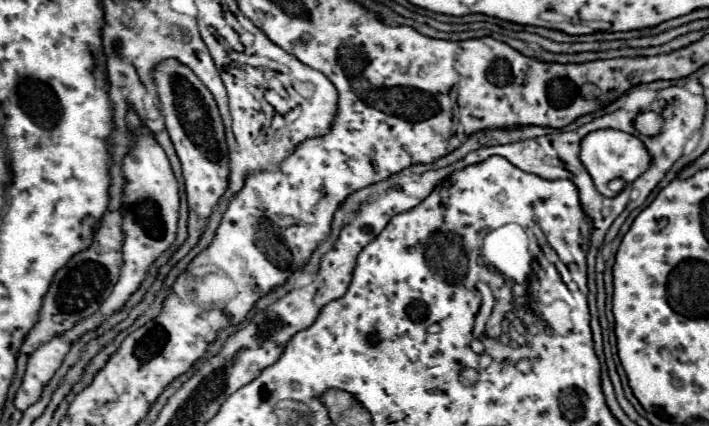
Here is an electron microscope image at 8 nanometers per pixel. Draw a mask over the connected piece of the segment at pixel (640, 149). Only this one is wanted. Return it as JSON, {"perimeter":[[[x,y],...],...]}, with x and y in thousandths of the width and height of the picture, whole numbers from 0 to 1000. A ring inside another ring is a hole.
{"perimeter":[[[846,303],[846,308],[829,312],[821,326],[821,383],[829,397],[841,434],[841,448],[855,462],[866,462],[866,448],[858,444],[858,430],[863,420],[877,420],[883,434],[889,434],[897,415],[903,415],[914,397],[917,364],[900,322],[869,303]]]}

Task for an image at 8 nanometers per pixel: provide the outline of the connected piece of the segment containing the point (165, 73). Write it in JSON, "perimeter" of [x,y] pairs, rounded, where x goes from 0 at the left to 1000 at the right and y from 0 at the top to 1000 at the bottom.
{"perimeter":[[[245,138],[228,143],[217,167],[217,190],[223,204],[223,228],[228,242],[228,265],[234,279],[234,303],[257,383],[257,406],[262,425],[262,458],[268,486],[265,514],[265,561],[262,570],[245,594],[248,613],[254,613],[288,547],[293,514],[299,505],[299,486],[307,481],[310,462],[322,444],[322,411],[324,411],[324,369],[316,322],[316,293],[305,251],[299,218],[288,204],[288,195],[260,153]]]}

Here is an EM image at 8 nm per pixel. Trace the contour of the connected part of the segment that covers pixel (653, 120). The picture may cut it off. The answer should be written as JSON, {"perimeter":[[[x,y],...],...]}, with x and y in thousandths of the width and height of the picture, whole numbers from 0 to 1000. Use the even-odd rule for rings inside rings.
{"perimeter":[[[908,261],[903,265],[894,282],[894,296],[906,317],[920,322],[928,317],[934,308],[934,279],[931,265],[925,261]]]}

